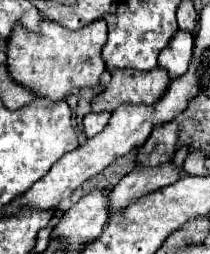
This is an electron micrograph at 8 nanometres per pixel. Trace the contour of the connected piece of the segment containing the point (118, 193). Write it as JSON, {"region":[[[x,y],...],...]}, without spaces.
{"region":[[[164,163],[150,169],[134,169],[110,191],[110,217],[112,213],[120,213],[120,209],[126,209],[132,201],[154,193],[164,185],[172,185],[176,179],[180,179],[180,175],[182,173],[174,163]]]}

